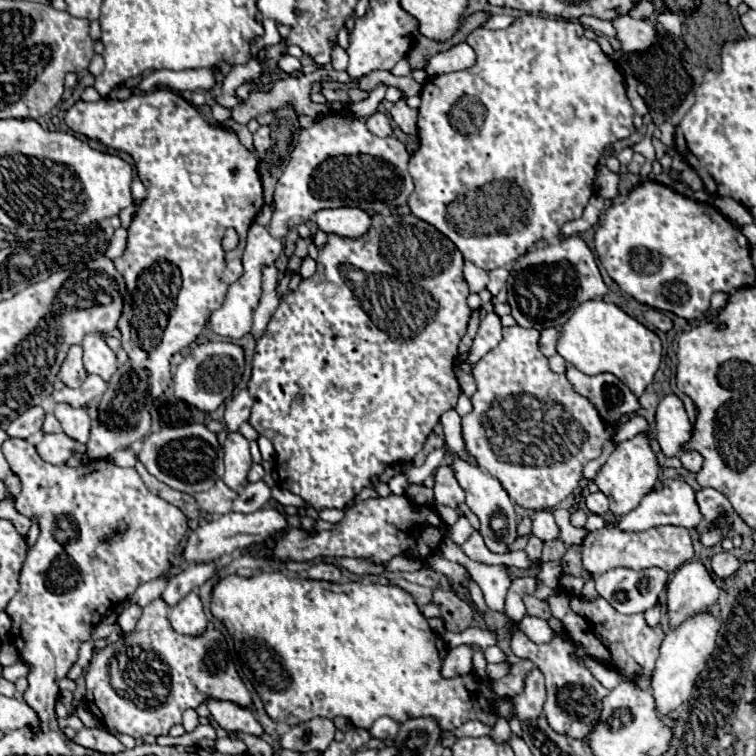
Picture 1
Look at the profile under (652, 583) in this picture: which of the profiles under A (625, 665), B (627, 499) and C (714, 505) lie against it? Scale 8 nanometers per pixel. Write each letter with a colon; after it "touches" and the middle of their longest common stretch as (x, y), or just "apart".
A: touches (617, 610)
B: apart
C: apart

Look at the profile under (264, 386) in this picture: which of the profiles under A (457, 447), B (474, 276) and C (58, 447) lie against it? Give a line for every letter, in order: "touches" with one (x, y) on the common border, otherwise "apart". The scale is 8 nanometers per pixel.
A: touches (445, 411)
B: touches (464, 277)
C: apart

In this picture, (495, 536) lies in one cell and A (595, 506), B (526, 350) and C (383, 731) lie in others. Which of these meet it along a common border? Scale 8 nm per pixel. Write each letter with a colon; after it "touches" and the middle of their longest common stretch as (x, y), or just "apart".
A: apart
B: touches (499, 482)
C: apart

